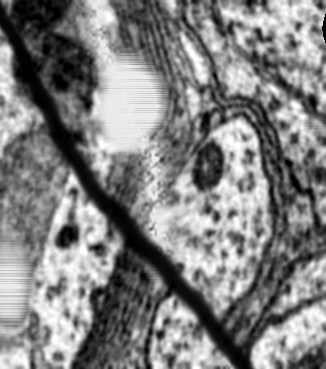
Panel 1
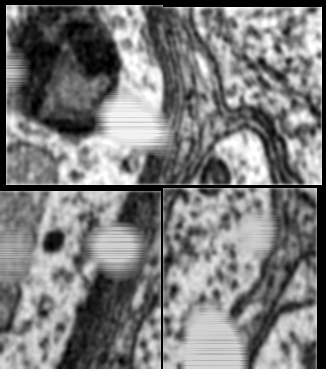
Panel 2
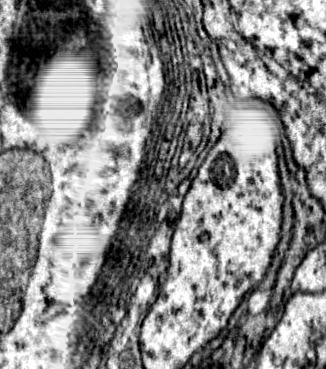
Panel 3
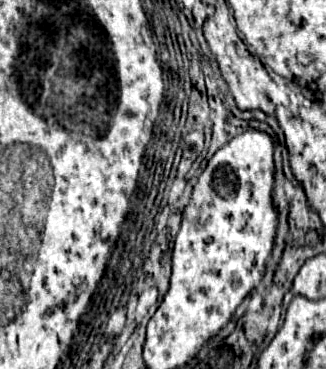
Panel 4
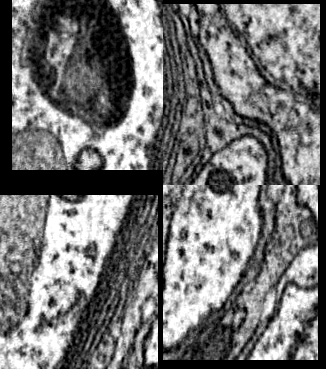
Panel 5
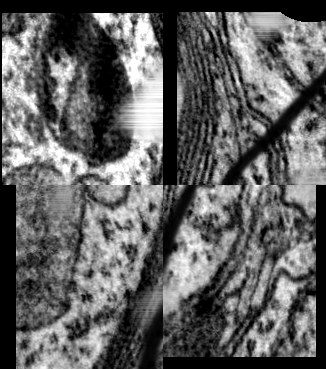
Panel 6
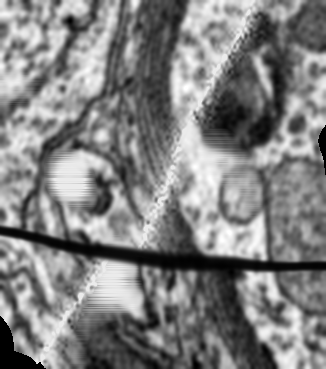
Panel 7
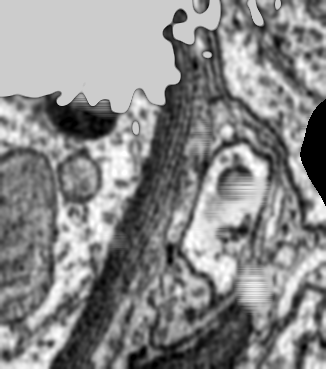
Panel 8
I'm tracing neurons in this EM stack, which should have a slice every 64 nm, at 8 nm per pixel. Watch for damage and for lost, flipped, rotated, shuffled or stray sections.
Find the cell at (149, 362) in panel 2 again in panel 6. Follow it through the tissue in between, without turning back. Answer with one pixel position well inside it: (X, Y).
(196, 223)

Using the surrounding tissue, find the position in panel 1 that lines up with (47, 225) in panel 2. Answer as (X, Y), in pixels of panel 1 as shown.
(65, 215)

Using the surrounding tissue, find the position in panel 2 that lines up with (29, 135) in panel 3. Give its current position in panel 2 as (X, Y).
(35, 133)

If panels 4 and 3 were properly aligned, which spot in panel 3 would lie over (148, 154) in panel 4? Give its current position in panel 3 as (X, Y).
(149, 147)

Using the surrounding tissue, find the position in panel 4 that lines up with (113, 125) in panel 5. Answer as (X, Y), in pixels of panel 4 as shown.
(102, 140)

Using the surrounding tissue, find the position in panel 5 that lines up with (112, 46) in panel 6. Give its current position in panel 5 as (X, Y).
(112, 13)

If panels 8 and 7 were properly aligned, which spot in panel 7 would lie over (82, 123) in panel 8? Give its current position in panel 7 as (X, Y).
(239, 133)

